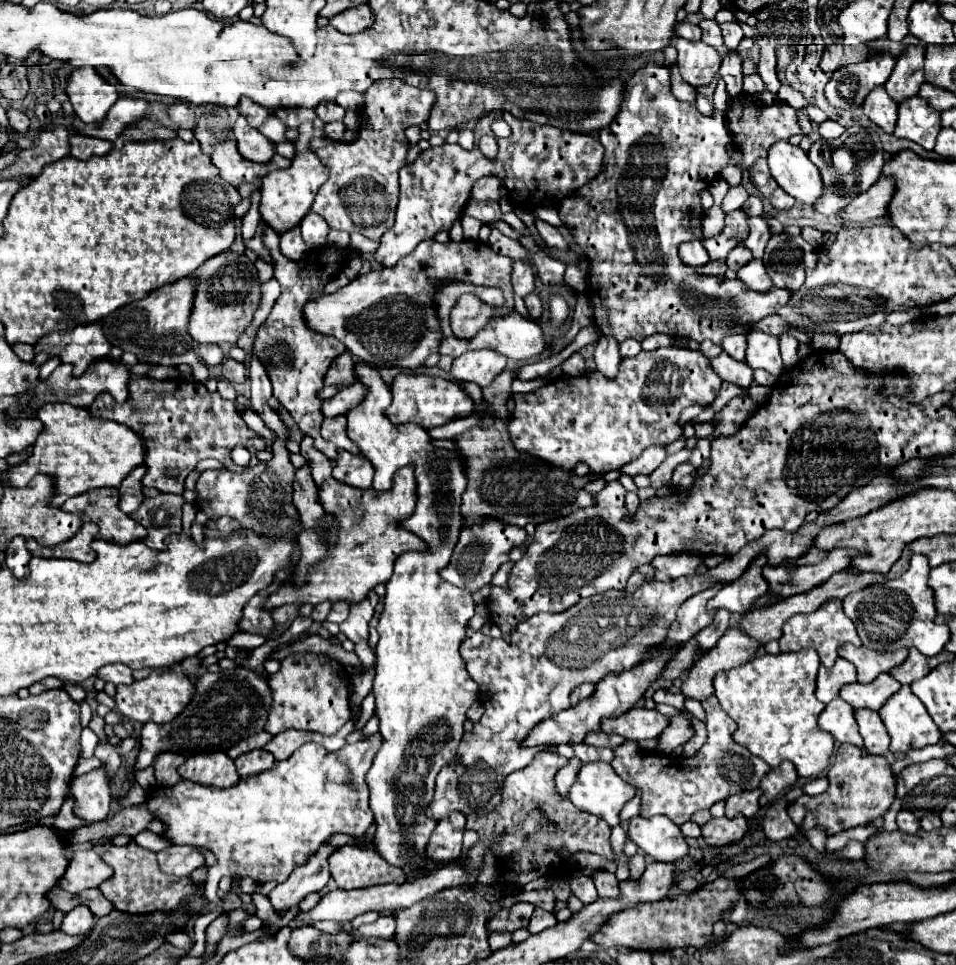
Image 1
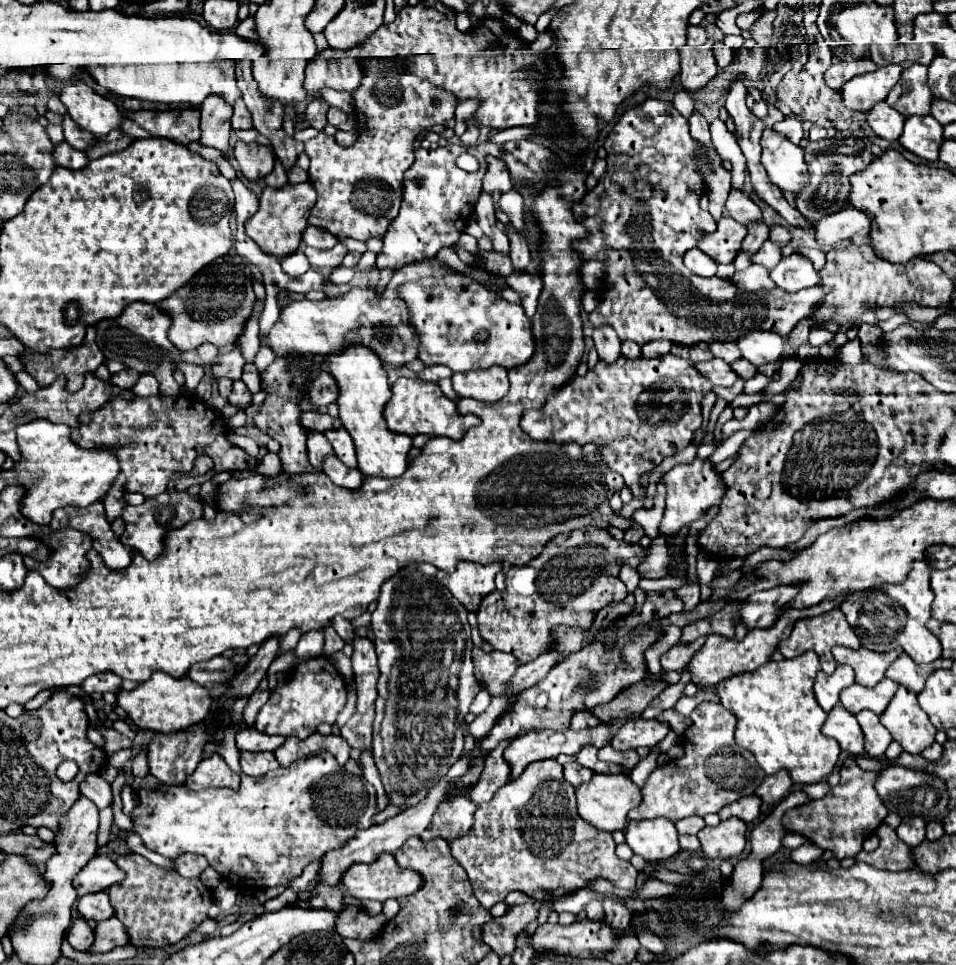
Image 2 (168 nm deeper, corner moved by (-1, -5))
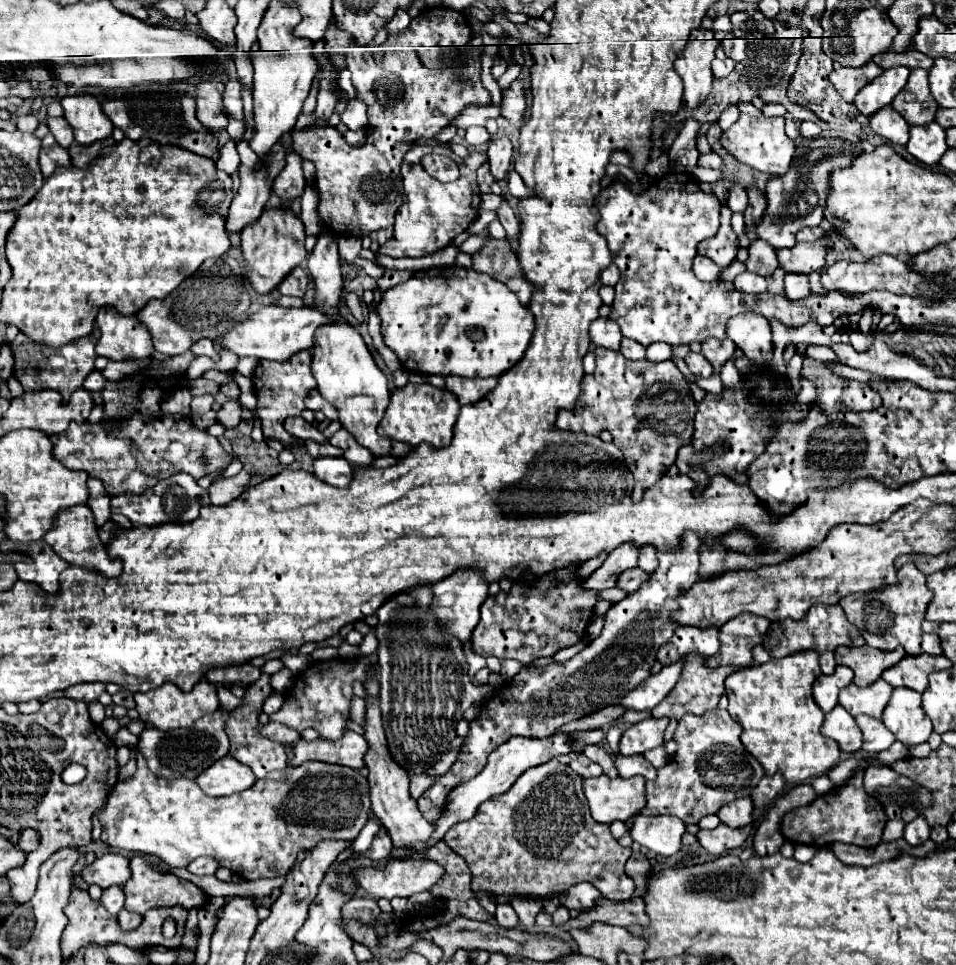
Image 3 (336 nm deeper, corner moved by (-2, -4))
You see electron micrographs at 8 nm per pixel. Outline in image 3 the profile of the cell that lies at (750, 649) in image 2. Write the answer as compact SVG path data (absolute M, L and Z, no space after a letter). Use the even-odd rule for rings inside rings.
M686 655L686 661L682 661L682 673L680 673L680 681L678 685L670 691L670 697L666 697L666 701L662 701L662 705L656 705L652 709L652 717L676 717L680 719L684 713L694 713L694 715L702 715L710 709L714 709L720 701L720 697L724 695L724 679L734 673L734 667L716 667L716 669L708 669L704 665L704 657L698 655Z

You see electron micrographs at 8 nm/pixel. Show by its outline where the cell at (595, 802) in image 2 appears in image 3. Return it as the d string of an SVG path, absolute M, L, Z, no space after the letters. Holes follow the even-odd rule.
M600 775L596 779L584 779L584 795L590 805L590 813L598 823L628 821L646 807L646 779L610 779Z

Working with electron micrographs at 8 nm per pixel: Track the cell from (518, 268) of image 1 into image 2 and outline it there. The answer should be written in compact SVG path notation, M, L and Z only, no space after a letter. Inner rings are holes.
M515 230L509 232L509 240L511 240L511 262L515 266L517 272L523 272L527 268L527 264L531 262L531 254L529 254L529 246L525 242L523 236L519 236Z

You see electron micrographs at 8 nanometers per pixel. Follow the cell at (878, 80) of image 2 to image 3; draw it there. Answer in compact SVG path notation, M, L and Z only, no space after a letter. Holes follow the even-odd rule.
M906 67L886 69L870 85L866 85L858 91L854 105L858 107L858 111L862 115L866 115L866 117L874 115L878 109L892 103L892 99L898 95L898 91L906 85L908 75L910 75L910 69L906 69Z

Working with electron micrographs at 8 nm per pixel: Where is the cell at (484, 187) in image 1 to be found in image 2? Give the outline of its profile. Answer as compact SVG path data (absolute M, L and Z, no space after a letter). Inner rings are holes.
M489 156L487 162L489 162L489 168L487 168L487 174L483 178L483 192L485 194L509 192L513 188L513 184L511 184L511 178L509 178L507 166L493 156Z

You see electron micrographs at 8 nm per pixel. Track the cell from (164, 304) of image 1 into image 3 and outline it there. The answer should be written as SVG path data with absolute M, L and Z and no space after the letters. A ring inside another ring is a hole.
M102 307L98 311L96 325L102 333L100 341L96 343L96 355L100 357L126 361L154 353L150 333L136 321L136 317L122 317L116 309Z

